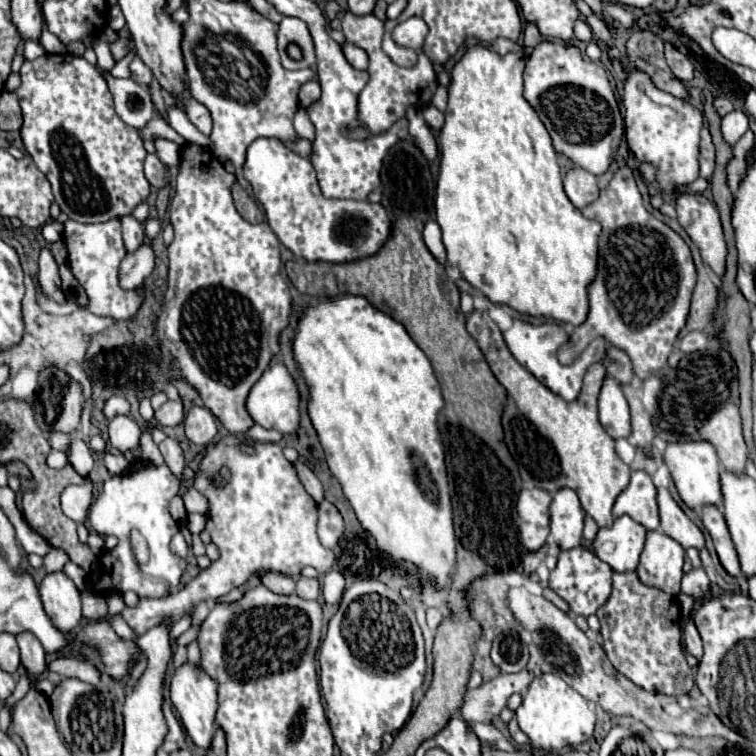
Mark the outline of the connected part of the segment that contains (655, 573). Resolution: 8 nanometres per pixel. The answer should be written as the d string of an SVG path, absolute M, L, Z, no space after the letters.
M648 531L637 575L645 585L657 587L675 597L679 595L683 561L685 549L675 539L661 531Z

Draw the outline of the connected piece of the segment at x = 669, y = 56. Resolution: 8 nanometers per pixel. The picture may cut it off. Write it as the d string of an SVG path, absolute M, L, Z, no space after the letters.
M669 43L665 45L665 59L667 59L669 69L673 71L673 75L679 81L689 83L693 79L693 65L691 65L691 61L683 53L679 53L673 45L669 45Z

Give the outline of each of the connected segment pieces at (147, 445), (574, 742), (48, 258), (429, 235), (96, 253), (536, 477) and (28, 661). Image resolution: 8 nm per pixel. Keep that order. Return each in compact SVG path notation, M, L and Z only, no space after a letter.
M143 431L143 437L141 437L141 461L145 463L153 463L153 465L163 465L163 455L159 453L159 447L153 443L151 435Z
M545 673L533 679L515 717L521 731L531 739L531 745L539 749L579 747L593 735L595 729L595 711L591 709L589 701L553 673Z
M43 247L39 253L39 285L43 293L51 295L59 303L65 303L65 295L61 295L61 279L59 279L57 263L49 247Z
M427 221L425 229L423 229L423 239L425 239L425 245L429 247L431 255L441 263L441 265L447 265L447 255L445 255L445 247L441 243L441 229L435 221Z
M67 219L63 225L63 241L69 251L69 259L67 259L69 269L87 291L89 311L101 317L111 317L115 321L135 319L145 297L145 287L125 291L119 285L119 265L121 265L121 259L127 255L123 237L121 237L119 219L109 219L105 223L87 223L87 225Z
M471 311L467 315L467 331L483 351L495 379L507 391L501 425L505 445L519 465L523 483L551 493L557 491L557 487L571 487L577 491L583 509L597 521L597 525L607 527L613 521L613 499L627 487L631 469L617 457L613 437L603 429L597 417L597 391L601 389L601 379L607 375L603 363L595 363L587 369L579 397L567 403L515 361L501 337L499 327L487 311Z
M29 633L19 635L17 643L19 643L19 649L21 649L21 663L23 663L25 671L29 673L31 685L35 685L39 675L43 671L47 671L45 651L43 651L41 643L37 643L37 639L33 639L33 635L29 635Z

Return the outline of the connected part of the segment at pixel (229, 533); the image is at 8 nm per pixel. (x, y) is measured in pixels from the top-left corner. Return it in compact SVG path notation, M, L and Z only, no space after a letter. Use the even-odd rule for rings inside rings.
M229 435L217 445L213 445L201 461L201 477L195 479L195 489L201 491L209 501L207 511L207 531L213 543L219 547L219 561L211 563L201 571L185 589L171 593L161 599L139 599L135 607L123 609L123 619L139 637L149 627L157 625L163 617L173 619L173 623L183 615L191 613L195 605L203 599L215 599L229 593L237 581L243 585L251 575L261 571L277 571L283 575L299 575L303 567L311 565L325 575L335 561L331 549L325 549L315 533L317 525L317 503L303 489L295 475L293 465L283 457L283 451L275 443L255 443L257 453L245 455L239 451L239 443L245 439ZM227 467L231 471L231 481L223 489L215 489L209 475Z

